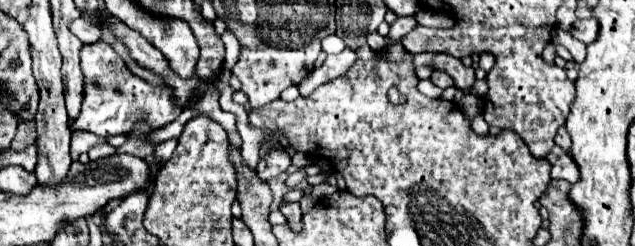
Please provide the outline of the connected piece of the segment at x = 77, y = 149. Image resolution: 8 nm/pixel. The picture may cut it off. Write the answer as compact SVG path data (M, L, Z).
M72 130L72 140L70 140L70 156L72 160L78 160L78 156L82 152L88 152L92 146L96 144L104 144L106 138L100 138L92 132L86 132L86 130Z

